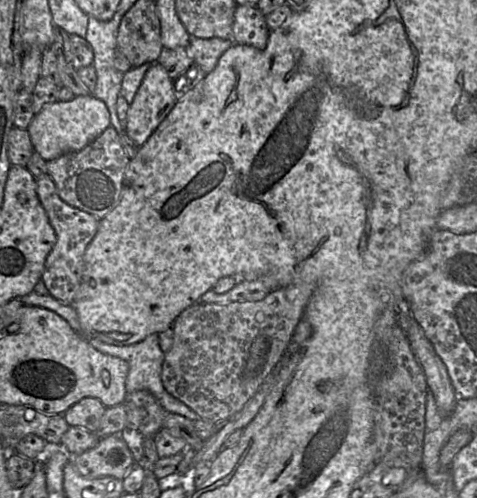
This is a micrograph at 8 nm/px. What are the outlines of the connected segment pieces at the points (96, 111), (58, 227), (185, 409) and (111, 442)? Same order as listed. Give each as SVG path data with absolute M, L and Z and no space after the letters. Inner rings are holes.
M93 95L75 96L72 100L56 101L46 105L34 116L28 132L34 150L46 161L64 153L83 149L110 126L110 113L106 104Z
M48 173L37 178L36 182L38 197L56 233L56 243L46 258L42 280L51 296L64 304L73 305L81 285L84 255L98 230L99 219L65 202Z
M153 333L142 341L125 346L108 344L98 339L91 339L88 342L101 353L119 357L128 363L129 371L126 378L127 394L138 390L147 390L154 395L168 413L184 416L193 422L199 418L187 405L169 394L162 384L161 372L165 353L159 346L158 334Z
M120 434L101 438L93 448L71 456L71 461L75 469L86 478L110 476L121 480L135 464Z

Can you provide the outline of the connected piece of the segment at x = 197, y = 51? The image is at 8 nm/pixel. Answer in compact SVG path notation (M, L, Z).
M190 36L187 52L192 57L194 63L199 65L207 74L214 70L220 57L233 44L233 41L219 37L205 39Z

